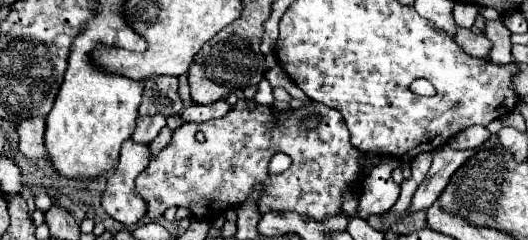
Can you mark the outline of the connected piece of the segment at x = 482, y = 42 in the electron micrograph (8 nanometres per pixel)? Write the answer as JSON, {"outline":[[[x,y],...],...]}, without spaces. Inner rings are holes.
{"outline":[[[457,27],[457,35],[455,35],[455,43],[469,53],[471,57],[487,57],[491,51],[491,41],[485,35],[475,35],[471,29],[461,29]]]}

